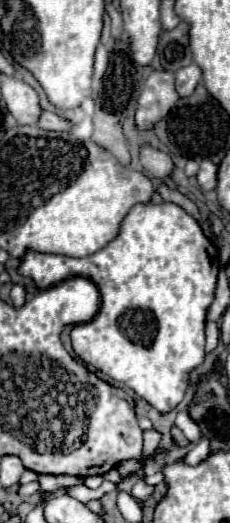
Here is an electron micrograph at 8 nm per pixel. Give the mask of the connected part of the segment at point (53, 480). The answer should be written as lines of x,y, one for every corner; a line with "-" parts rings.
40,475
38,483
40,483
40,493
44,493
46,497
58,491
66,491
68,487
78,487
84,483
84,479
72,475

